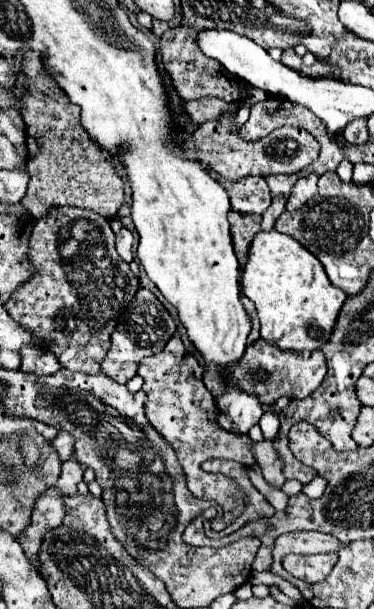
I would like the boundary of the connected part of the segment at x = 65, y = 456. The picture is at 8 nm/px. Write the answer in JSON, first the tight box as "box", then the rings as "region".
{"box":[52,431,74,461],"region":[[[58,431],[52,445],[60,453],[62,461],[68,461],[72,457],[72,453],[74,453],[74,437],[70,433],[66,433],[66,431]]]}

